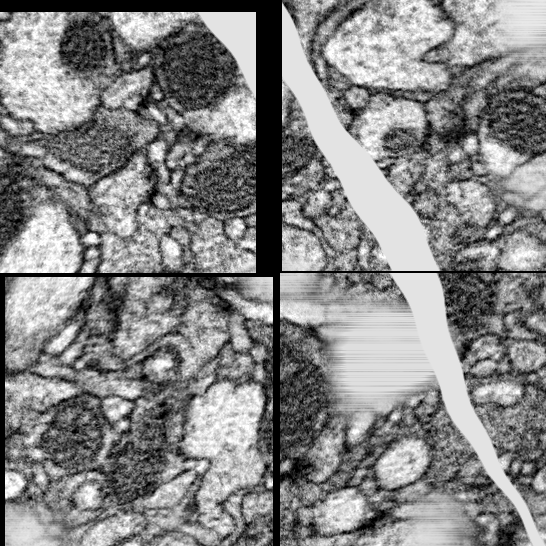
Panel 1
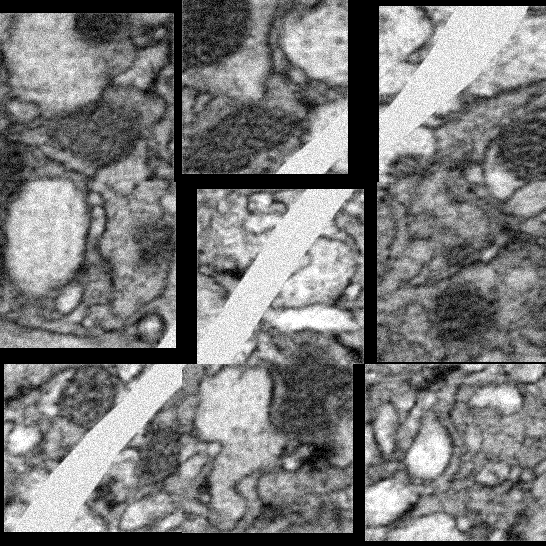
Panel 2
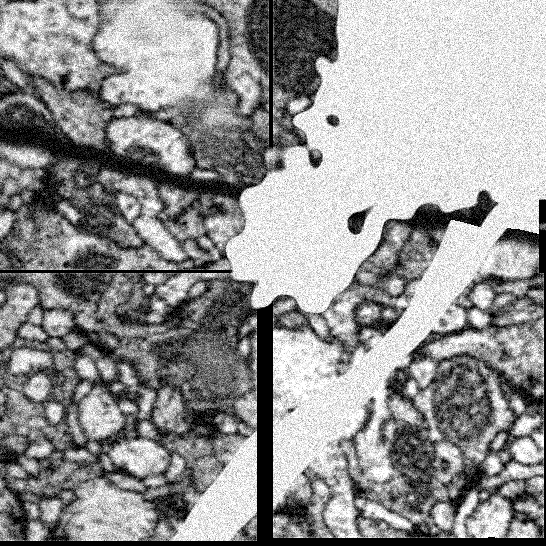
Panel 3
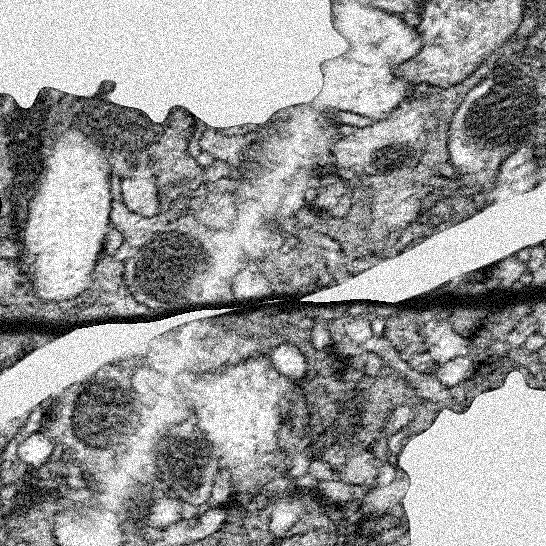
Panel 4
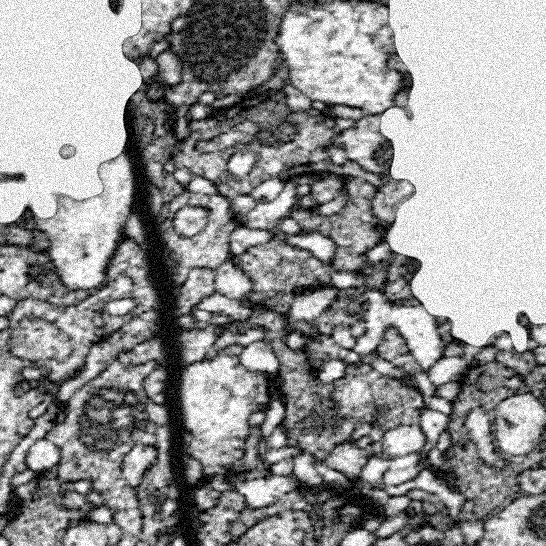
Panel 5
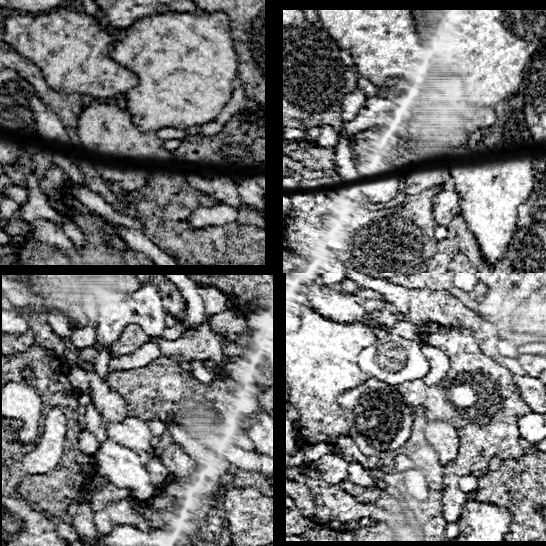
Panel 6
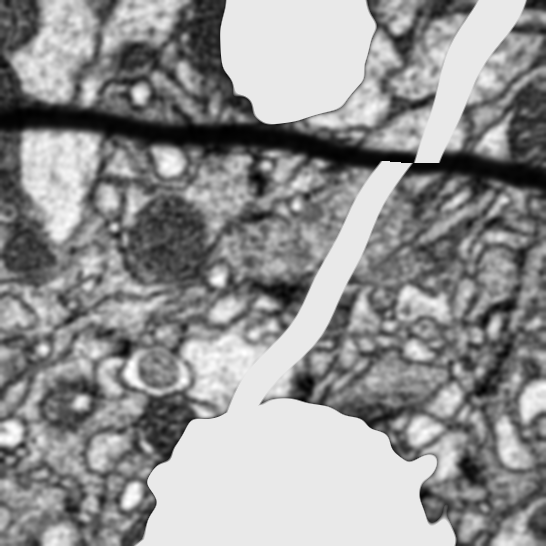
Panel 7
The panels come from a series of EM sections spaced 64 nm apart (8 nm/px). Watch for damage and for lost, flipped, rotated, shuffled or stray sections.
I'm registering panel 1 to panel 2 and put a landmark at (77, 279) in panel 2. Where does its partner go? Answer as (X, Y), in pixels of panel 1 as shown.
(74, 318)

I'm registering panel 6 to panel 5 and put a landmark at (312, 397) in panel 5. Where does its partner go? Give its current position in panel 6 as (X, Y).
(213, 390)

